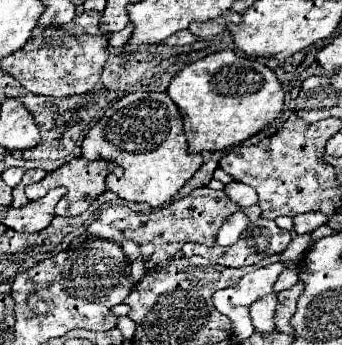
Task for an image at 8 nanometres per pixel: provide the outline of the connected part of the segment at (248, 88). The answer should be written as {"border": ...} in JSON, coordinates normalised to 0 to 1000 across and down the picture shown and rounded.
{"border":[[[678,145],[608,157],[532,197],[491,249],[491,278],[526,319],[556,441],[643,441],[708,417],[778,371],[825,325],[830,267],[807,214],[737,174],[690,162]]]}

